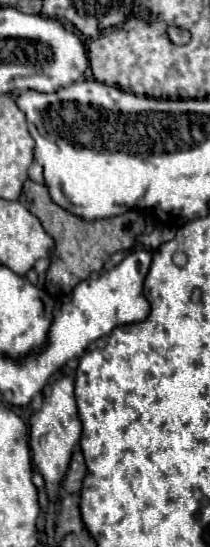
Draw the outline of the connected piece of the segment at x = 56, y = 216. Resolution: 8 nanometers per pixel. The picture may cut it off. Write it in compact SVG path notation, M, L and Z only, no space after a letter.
M32 180L24 182L24 200L28 200L28 210L42 222L42 228L54 238L56 248L52 254L52 264L48 270L48 290L52 294L68 294L80 280L86 280L90 274L100 272L108 256L112 256L116 250L128 252L136 246L138 236L142 234L142 226L138 220L140 212L128 210L126 214L120 214L116 218L106 220L94 220L86 222L82 218L76 218L74 214L66 212L58 204L52 202L48 188L44 184L36 184Z

